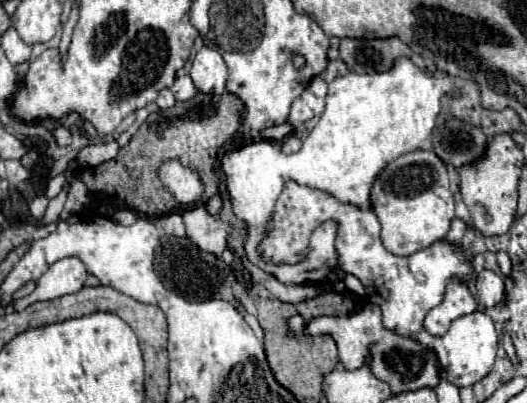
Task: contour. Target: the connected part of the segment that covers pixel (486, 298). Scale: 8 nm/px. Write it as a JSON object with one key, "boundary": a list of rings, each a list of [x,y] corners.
{"boundary":[[[480,271],[476,275],[476,295],[486,307],[494,307],[504,299],[504,281],[494,271]]]}

